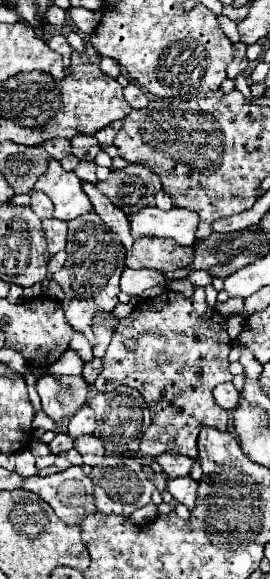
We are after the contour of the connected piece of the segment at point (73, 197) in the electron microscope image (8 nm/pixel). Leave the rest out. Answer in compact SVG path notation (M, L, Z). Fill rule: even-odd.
M55 159L49 161L47 173L39 177L35 187L29 193L35 191L45 191L45 195L54 205L53 217L59 221L71 221L93 211L89 197L83 193L81 179L75 173L63 171L61 163Z

